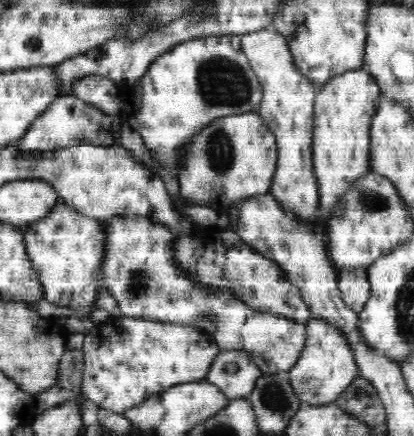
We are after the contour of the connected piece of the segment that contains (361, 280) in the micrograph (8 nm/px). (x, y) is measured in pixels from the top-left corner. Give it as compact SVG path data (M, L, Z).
M366 269L339 270L338 285L348 307L360 314L371 293Z

